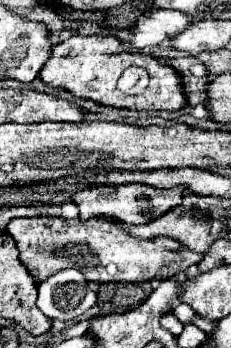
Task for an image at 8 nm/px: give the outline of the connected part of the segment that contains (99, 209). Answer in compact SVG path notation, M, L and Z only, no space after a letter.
M131 184L131 186L95 186L95 190L81 190L79 194L73 194L71 200L79 208L79 218L89 220L89 218L115 218L117 222L125 224L147 224L153 222L155 218L163 216L165 212L173 210L175 206L181 204L183 190L159 190L151 186L141 186L141 184Z

